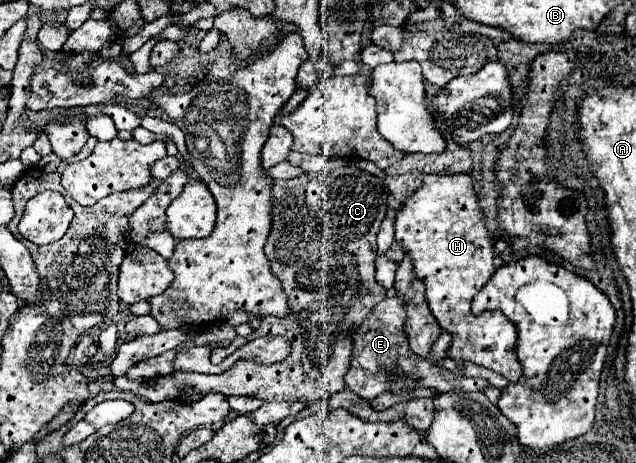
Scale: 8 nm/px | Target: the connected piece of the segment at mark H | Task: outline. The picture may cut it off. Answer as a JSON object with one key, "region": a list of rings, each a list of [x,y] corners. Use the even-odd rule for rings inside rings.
{"region":[[[467,173],[425,175],[423,185],[405,199],[395,215],[395,241],[411,257],[415,277],[425,283],[425,299],[433,317],[452,337],[449,357],[483,365],[509,381],[517,381],[521,365],[513,351],[515,325],[503,313],[489,313],[487,317],[473,317],[471,313],[471,301],[493,275],[497,259],[471,177]]]}

